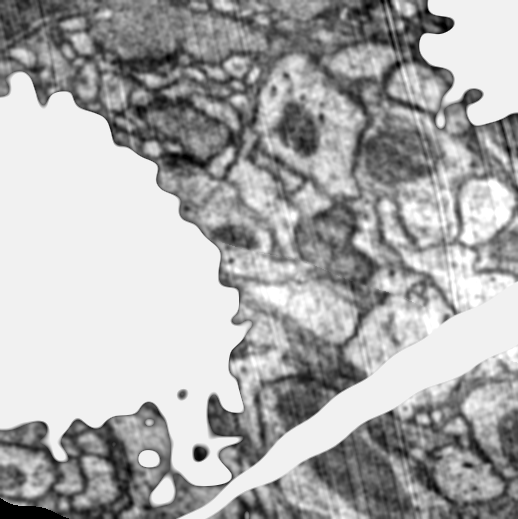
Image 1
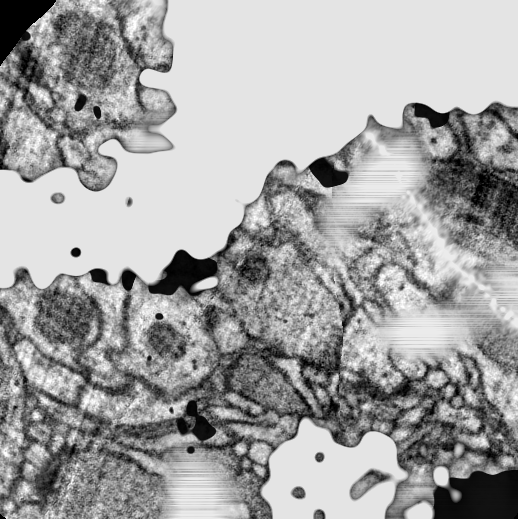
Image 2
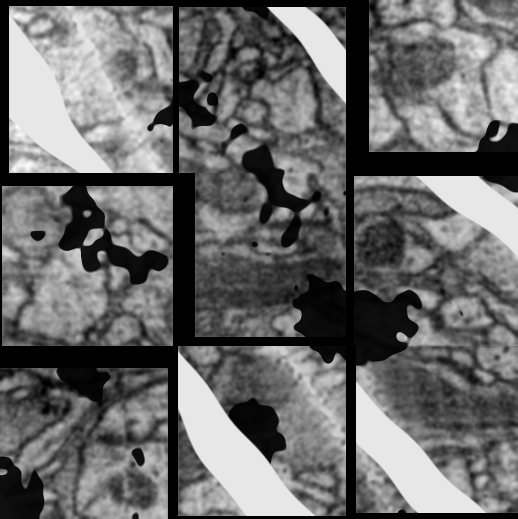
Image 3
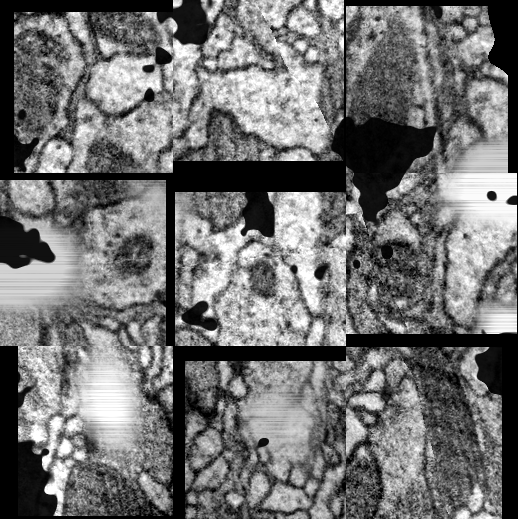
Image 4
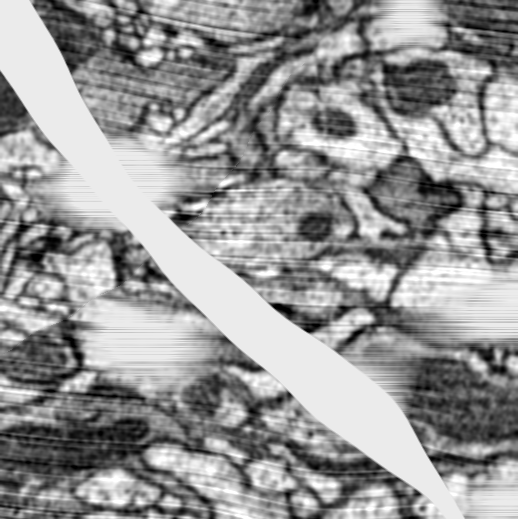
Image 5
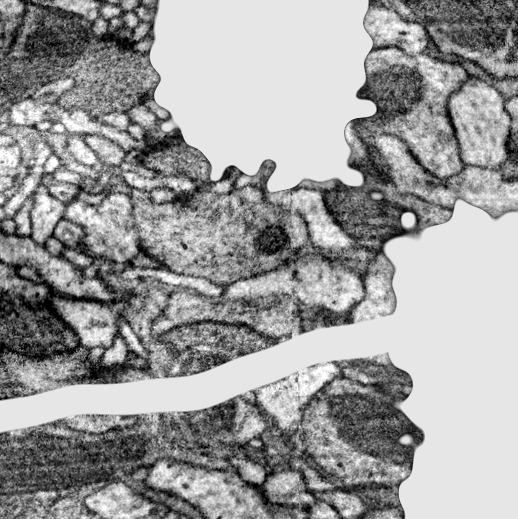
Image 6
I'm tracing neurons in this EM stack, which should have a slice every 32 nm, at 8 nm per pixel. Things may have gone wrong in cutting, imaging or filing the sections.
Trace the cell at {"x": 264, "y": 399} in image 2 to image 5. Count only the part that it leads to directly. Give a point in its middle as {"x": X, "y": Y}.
{"x": 210, "y": 177}

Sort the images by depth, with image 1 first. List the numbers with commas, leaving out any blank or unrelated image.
1, 4, 6, 3, 5, 2

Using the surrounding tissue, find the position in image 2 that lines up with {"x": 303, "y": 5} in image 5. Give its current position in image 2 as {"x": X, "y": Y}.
{"x": 71, "y": 458}

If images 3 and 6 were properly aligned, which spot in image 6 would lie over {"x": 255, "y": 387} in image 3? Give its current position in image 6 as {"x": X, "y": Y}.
{"x": 54, "y": 40}

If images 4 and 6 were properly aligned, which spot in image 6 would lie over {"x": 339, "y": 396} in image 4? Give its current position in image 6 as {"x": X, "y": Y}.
{"x": 141, "y": 295}

